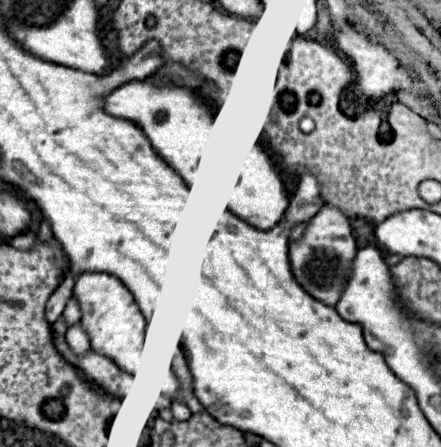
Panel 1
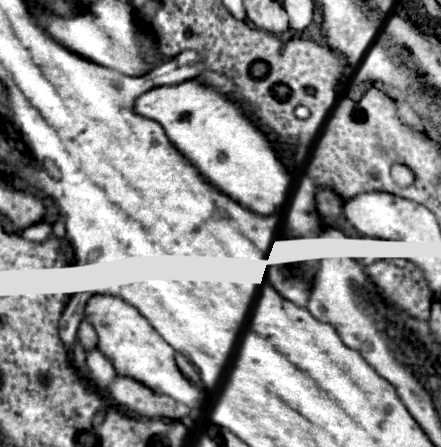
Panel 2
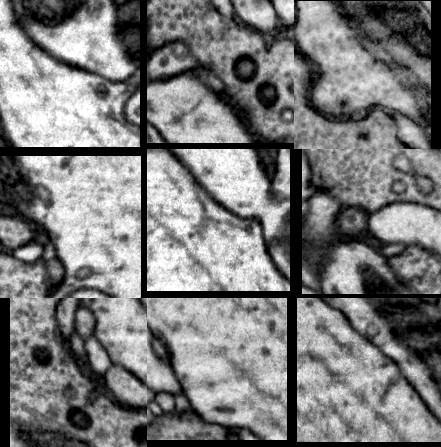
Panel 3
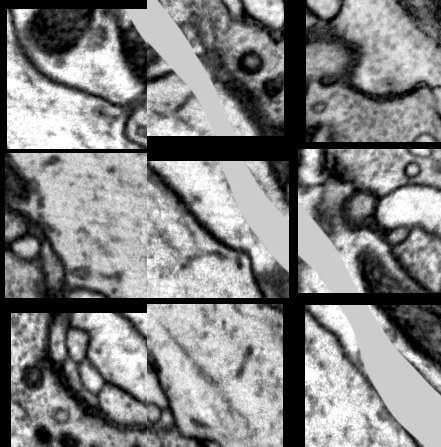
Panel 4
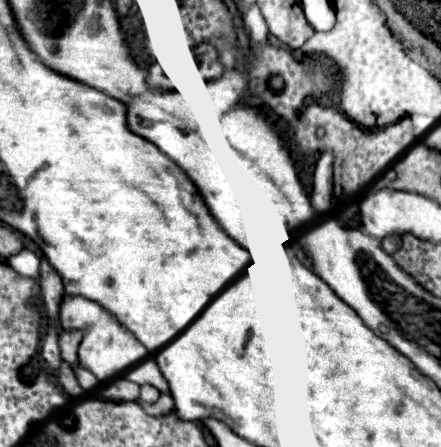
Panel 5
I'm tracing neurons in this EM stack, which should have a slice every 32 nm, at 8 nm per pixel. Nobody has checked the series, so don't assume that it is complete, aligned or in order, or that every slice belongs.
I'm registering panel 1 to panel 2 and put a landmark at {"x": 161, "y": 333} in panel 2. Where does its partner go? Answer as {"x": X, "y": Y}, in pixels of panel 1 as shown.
{"x": 138, "y": 305}

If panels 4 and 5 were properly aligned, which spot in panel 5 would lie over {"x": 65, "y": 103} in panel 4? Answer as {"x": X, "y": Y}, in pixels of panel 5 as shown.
{"x": 59, "y": 95}

